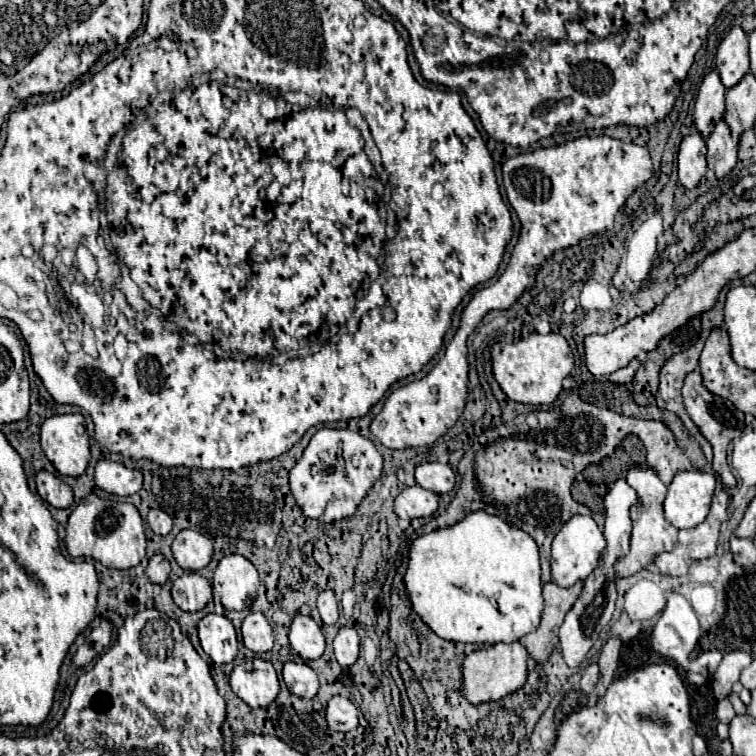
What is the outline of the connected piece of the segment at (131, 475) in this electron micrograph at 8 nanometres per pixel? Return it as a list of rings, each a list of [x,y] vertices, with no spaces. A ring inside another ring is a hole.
[[[103,459],[95,465],[95,483],[107,493],[127,497],[141,489],[143,475],[139,469],[131,469],[123,463]]]

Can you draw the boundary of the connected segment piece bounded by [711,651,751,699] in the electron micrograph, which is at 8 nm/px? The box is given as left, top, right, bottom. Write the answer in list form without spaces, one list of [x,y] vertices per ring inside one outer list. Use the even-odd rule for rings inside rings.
[[[731,651],[723,655],[721,665],[717,667],[715,675],[711,677],[711,687],[717,699],[725,699],[731,691],[731,685],[739,681],[739,673],[749,665],[751,655],[745,651]]]

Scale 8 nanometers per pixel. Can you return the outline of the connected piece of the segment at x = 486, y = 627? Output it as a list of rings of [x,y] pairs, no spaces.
[[[471,511],[455,525],[437,527],[411,543],[405,593],[413,611],[441,639],[511,643],[537,629],[543,609],[535,539],[487,511]]]

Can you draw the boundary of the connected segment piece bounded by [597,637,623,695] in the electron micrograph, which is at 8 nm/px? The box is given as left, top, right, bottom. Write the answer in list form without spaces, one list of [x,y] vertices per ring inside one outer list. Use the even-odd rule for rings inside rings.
[[[611,637],[603,645],[603,651],[599,655],[599,667],[601,667],[601,677],[599,677],[599,683],[597,683],[599,695],[605,693],[605,689],[609,687],[609,681],[613,679],[613,673],[615,673],[617,663],[619,663],[621,645],[623,645],[623,641],[619,637]]]

